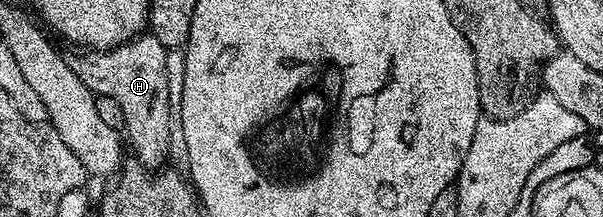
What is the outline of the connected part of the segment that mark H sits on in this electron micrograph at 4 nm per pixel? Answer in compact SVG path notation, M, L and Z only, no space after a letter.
M141 33L128 43L123 43L117 47L112 47L109 51L93 51L91 49L81 50L80 55L71 56L70 62L78 81L86 85L92 94L114 97L118 101L118 106L122 108L124 114L124 131L130 149L136 153L135 160L143 165L147 171L153 173L161 170L165 166L164 162L169 162L172 150L172 129L174 126L174 96L170 93L170 85L166 81L166 57L169 48L158 41L151 33Z

